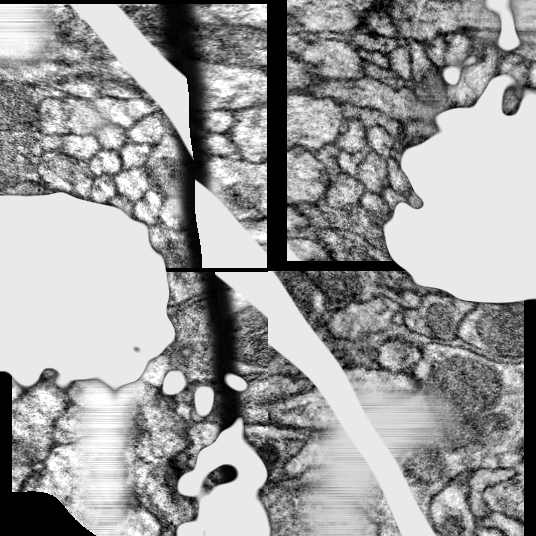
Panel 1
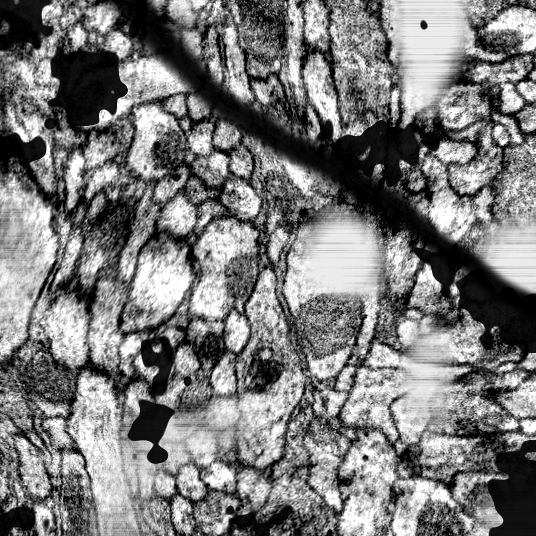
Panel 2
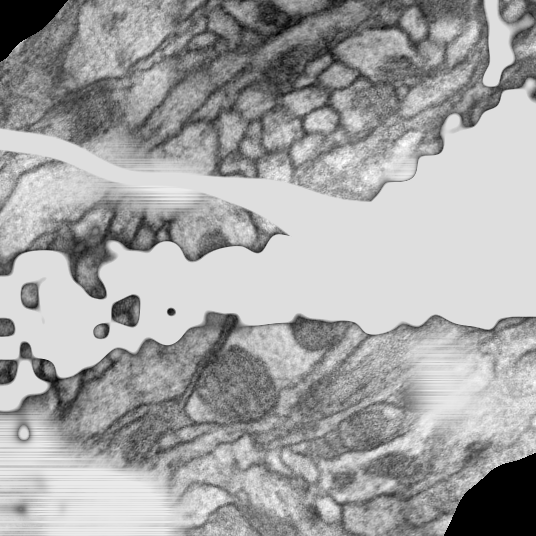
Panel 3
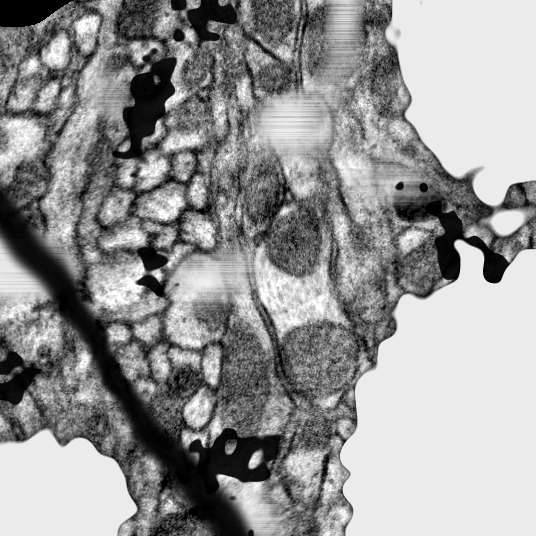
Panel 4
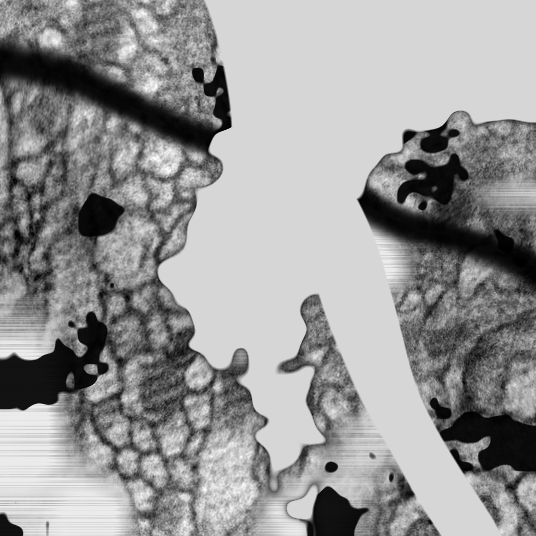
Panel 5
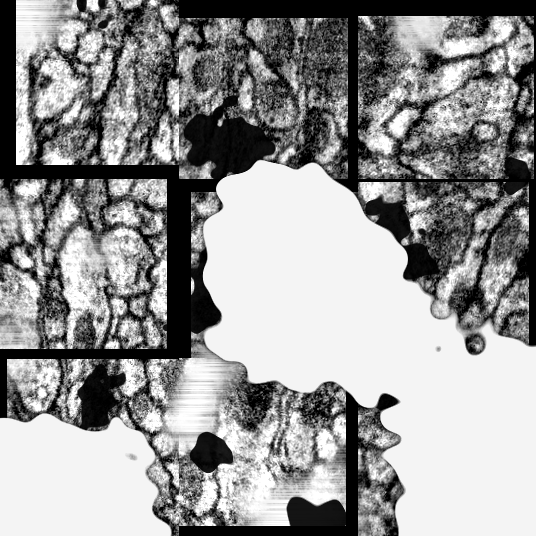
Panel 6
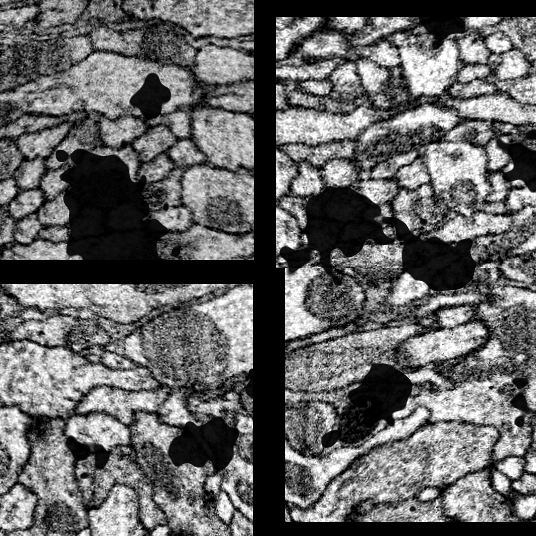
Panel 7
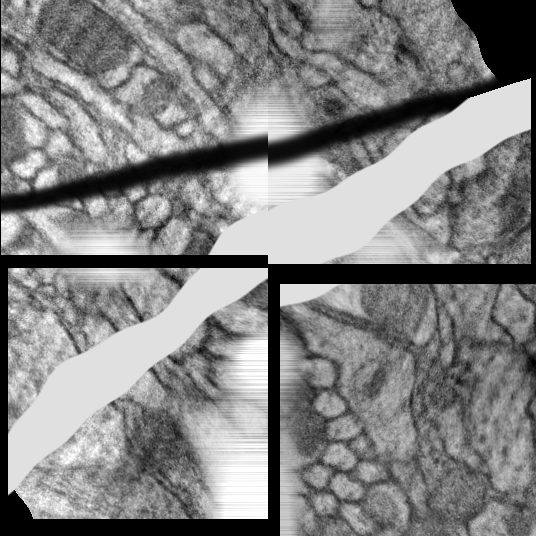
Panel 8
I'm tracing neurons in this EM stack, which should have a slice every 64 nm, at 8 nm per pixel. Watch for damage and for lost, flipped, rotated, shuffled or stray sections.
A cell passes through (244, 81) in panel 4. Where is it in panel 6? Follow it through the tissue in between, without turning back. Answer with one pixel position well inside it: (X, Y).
(245, 95)

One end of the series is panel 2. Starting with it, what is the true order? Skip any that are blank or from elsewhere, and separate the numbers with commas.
2, 8, 3, 7, 1, 4, 5, 6

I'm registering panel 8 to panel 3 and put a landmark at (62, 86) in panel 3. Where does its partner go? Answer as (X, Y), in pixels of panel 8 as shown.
(137, 476)

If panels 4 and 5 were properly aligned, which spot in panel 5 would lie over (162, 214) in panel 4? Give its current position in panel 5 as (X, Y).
(164, 170)

